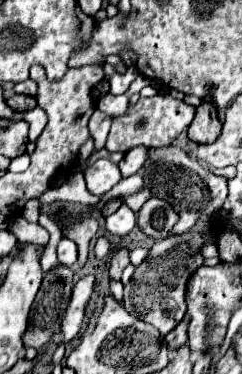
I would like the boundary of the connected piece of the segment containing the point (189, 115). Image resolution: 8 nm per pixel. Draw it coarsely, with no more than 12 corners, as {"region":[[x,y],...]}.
{"region":[[171,95],[141,97],[113,119],[111,153],[171,145],[195,107]]}

